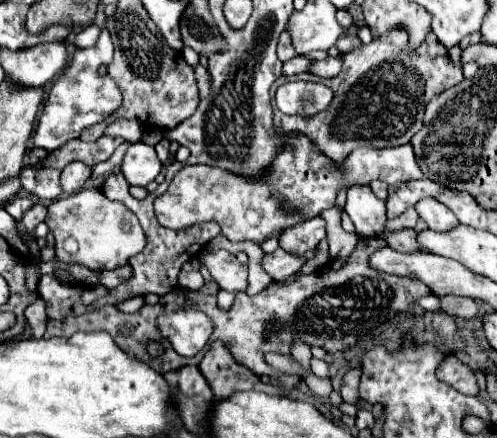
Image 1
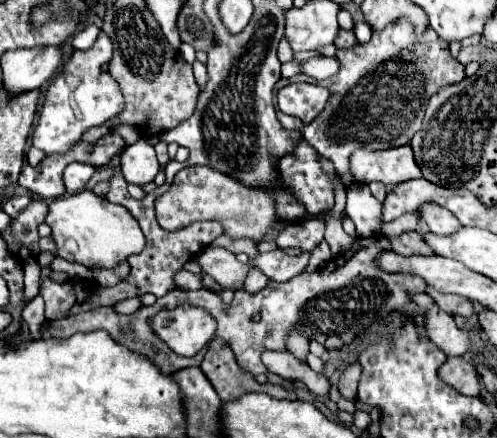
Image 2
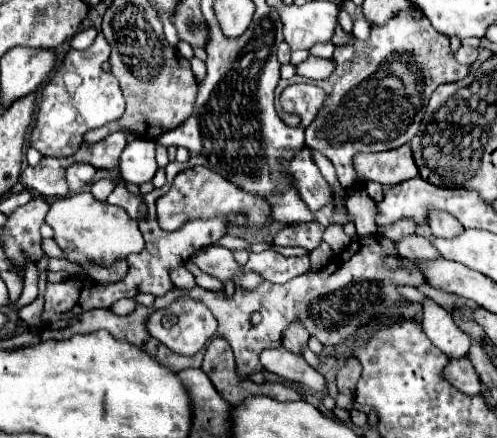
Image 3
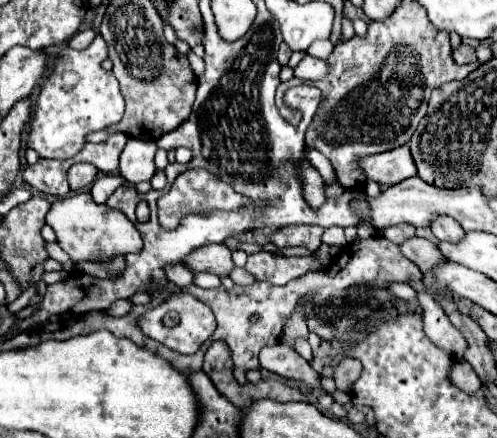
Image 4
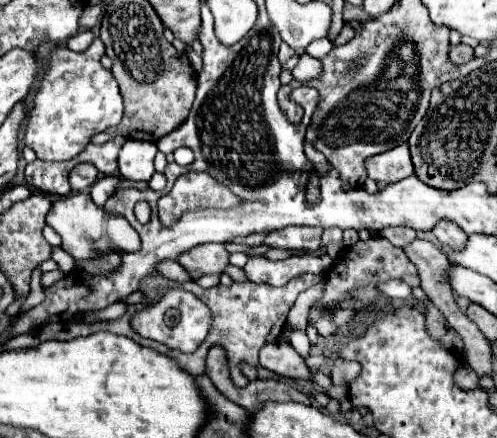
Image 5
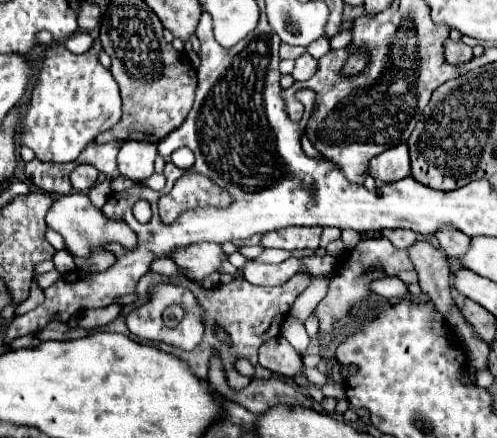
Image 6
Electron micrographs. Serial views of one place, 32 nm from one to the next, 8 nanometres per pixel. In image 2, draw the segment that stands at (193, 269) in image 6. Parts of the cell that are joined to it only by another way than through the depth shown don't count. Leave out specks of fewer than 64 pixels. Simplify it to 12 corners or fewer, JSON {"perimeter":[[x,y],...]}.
{"perimeter":[[204,248],[200,268],[222,288],[244,288],[246,264],[224,248]]}

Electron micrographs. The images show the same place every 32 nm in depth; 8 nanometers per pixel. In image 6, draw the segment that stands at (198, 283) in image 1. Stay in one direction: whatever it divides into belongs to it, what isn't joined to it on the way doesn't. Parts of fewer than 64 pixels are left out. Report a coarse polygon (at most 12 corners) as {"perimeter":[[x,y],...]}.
{"perimeter":[[160,258],[152,272],[164,276],[184,276],[172,258]]}

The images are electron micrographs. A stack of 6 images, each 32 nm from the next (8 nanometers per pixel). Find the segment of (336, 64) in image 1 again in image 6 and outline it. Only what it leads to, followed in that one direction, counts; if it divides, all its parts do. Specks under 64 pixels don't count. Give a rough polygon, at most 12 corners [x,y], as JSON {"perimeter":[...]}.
{"perimeter":[[308,52],[296,58],[292,72],[294,80],[312,78],[316,64]]}

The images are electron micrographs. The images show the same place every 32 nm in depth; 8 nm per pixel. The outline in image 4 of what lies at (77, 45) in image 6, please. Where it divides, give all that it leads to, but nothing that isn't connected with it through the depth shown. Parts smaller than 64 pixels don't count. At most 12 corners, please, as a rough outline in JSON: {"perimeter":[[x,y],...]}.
{"perimeter":[[84,28],[68,42],[74,50],[84,50],[96,38],[92,28]]}

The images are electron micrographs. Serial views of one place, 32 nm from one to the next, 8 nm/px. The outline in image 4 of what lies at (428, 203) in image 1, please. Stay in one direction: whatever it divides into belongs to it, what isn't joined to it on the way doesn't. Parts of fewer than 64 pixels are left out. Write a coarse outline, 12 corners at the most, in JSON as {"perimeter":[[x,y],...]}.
{"perimeter":[[436,216],[430,228],[438,240],[456,242],[464,228],[450,216]]}

